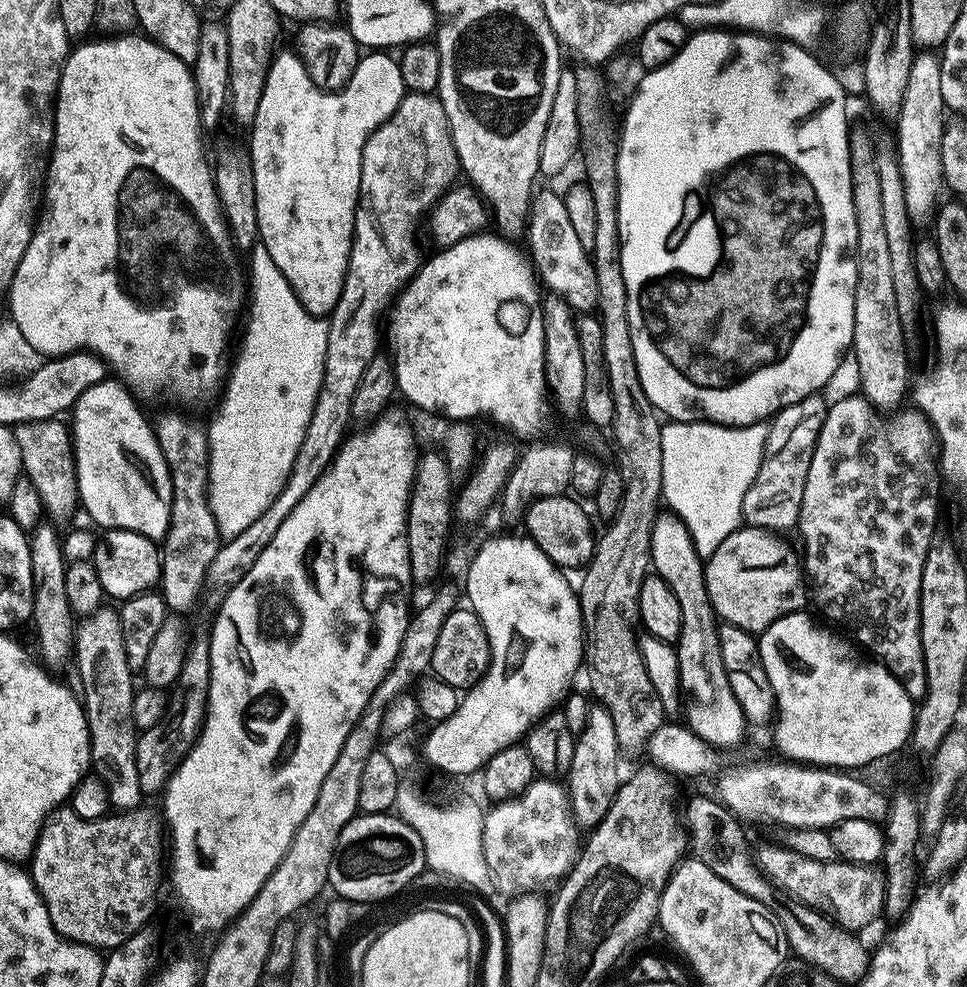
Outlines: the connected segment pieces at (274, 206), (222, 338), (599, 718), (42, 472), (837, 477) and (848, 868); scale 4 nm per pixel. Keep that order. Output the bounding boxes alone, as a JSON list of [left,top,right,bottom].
[[250,50,405,317],[6,34,250,401],[566,707,622,829],[19,418,80,528],[798,395,942,702],[756,843,884,930]]

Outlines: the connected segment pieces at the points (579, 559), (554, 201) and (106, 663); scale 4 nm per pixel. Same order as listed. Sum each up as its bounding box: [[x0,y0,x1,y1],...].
[[522,494,598,570],[526,191,598,314],[72,607,144,810]]

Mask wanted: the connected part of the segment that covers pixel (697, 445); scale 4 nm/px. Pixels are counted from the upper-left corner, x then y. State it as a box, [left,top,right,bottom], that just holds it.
[662,422,768,558]

